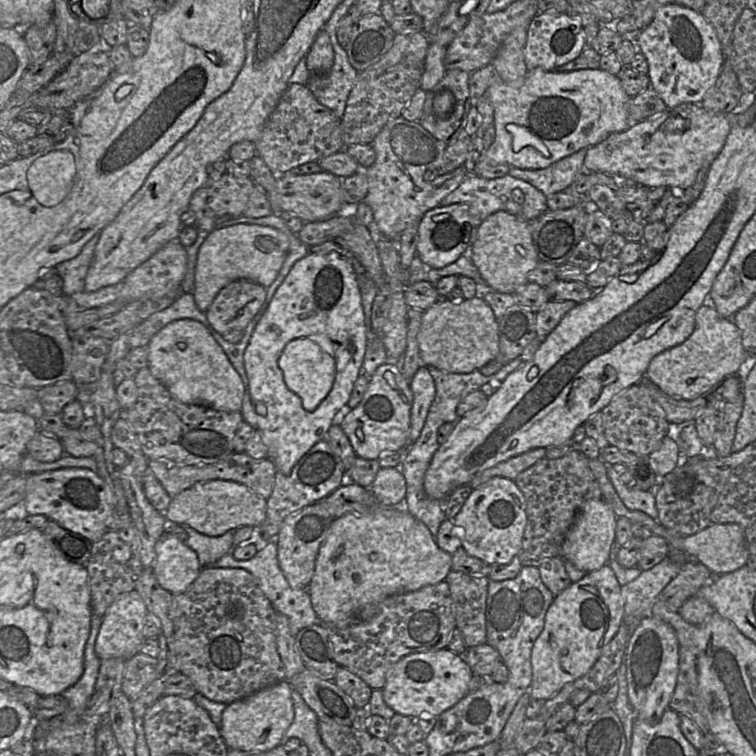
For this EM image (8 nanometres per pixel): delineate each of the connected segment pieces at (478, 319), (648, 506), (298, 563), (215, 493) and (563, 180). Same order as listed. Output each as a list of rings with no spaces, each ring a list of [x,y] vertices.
[[[481,297],[464,298],[459,302],[440,299],[423,312],[417,341],[423,366],[433,366],[448,373],[471,373],[497,357],[499,353],[498,319]]]
[[[607,466],[607,475],[615,492],[627,509],[643,512],[654,520],[658,519],[654,491],[642,491],[631,487],[633,485],[623,484],[612,466]]]
[[[321,502],[310,504],[284,519],[277,534],[277,556],[280,568],[292,588],[308,590],[319,548],[327,537],[333,519]]]
[[[231,480],[197,482],[171,499],[163,513],[165,518],[177,524],[187,524],[201,534],[221,536],[228,530],[241,526],[259,528],[266,519],[267,499],[253,492],[242,483]]]
[[[584,147],[543,169],[510,167],[508,174],[530,183],[547,197],[567,189],[579,174],[585,172],[584,158],[588,148]]]

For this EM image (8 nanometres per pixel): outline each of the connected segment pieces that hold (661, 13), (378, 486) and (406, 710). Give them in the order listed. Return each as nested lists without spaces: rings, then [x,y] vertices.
[[[675,3],[657,9],[652,22],[639,31],[636,47],[647,60],[650,87],[669,109],[684,103],[701,105],[723,65],[721,43],[713,26],[701,12]]]
[[[380,467],[370,490],[382,505],[398,505],[406,496],[406,480],[399,468]]]
[[[447,648],[425,653],[407,655],[397,661],[386,674],[382,689],[385,703],[396,714],[408,716],[415,722],[424,715],[439,716],[455,706],[468,693],[468,684],[473,673],[462,655]]]

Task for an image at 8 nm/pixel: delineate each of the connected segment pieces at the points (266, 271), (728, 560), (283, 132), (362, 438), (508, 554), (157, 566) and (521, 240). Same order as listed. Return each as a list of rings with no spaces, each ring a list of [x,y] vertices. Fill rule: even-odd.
[[[243,223],[214,228],[198,251],[193,290],[197,307],[205,313],[219,291],[235,280],[245,279],[269,287],[277,277],[288,249],[288,236],[273,227]]]
[[[734,523],[710,524],[704,530],[683,538],[683,553],[695,559],[712,574],[727,574],[746,565],[750,556],[744,529]]]
[[[291,83],[269,116],[260,139],[253,143],[256,155],[263,159],[271,172],[283,174],[344,149],[341,119],[320,104],[307,85]]]
[[[397,365],[379,366],[369,379],[360,403],[353,409],[347,409],[338,419],[356,456],[373,460],[379,459],[385,453],[402,452],[409,435],[412,402],[410,380],[402,375]]]
[[[493,477],[472,490],[459,513],[452,519],[460,532],[463,549],[470,556],[492,564],[505,565],[521,547],[526,526],[526,503],[514,480]]]
[[[163,533],[155,553],[152,571],[160,586],[172,595],[186,591],[202,569],[197,553],[174,534]]]
[[[497,211],[478,225],[477,237],[471,247],[471,259],[488,287],[493,291],[506,294],[514,294],[519,288],[527,284],[528,273],[535,269],[540,261],[533,244],[529,222],[506,211]]]

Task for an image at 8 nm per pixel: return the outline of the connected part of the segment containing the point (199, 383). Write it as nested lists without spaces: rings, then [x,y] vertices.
[[[179,319],[167,324],[150,340],[148,368],[178,401],[218,411],[240,411],[244,386],[220,345],[199,321]]]

